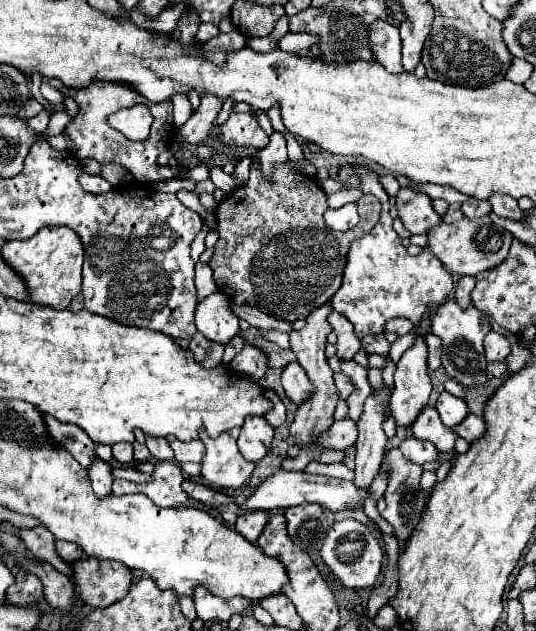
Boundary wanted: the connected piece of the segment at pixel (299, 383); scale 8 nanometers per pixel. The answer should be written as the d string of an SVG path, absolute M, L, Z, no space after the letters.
M298 362L286 364L286 368L282 370L282 386L286 396L296 404L304 402L312 394L312 384Z

